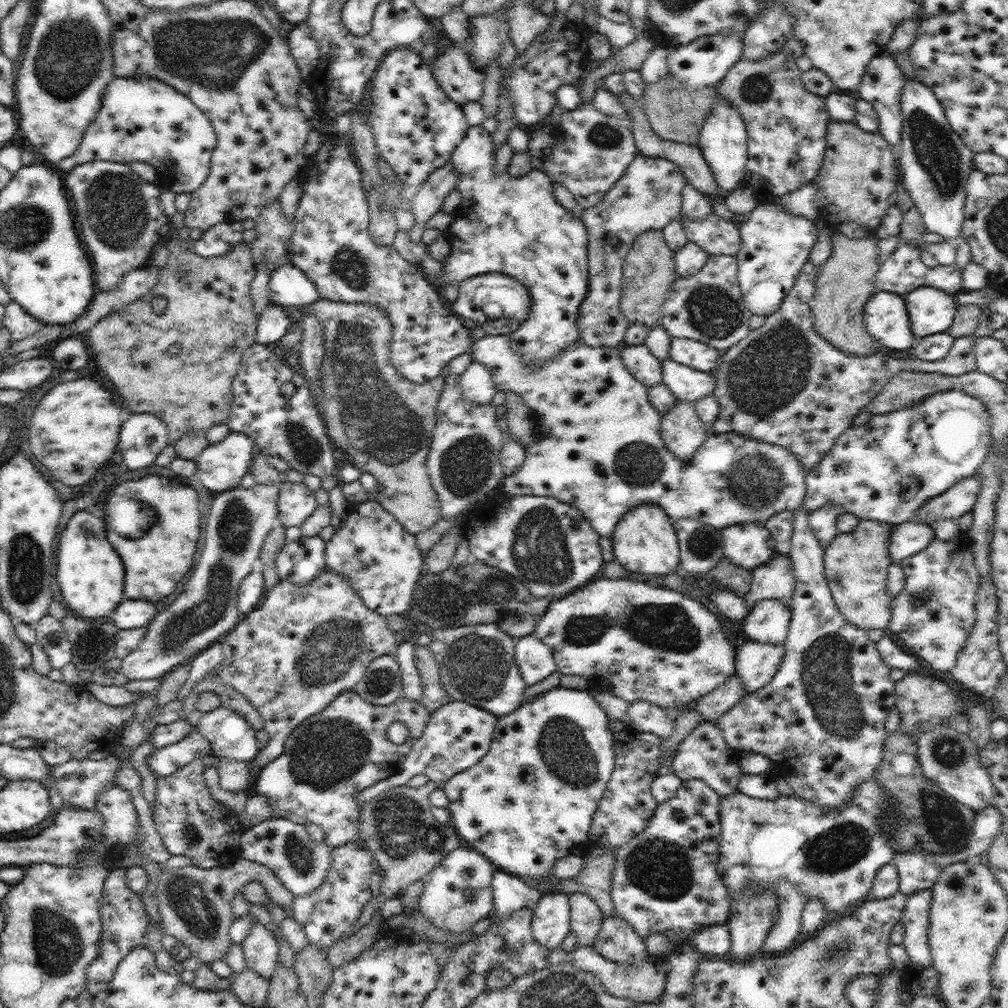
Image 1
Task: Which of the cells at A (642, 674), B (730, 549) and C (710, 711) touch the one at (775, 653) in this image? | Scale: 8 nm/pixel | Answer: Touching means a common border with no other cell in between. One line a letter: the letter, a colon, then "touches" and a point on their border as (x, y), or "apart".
A: touches (734, 662)
B: apart
C: touches (741, 682)

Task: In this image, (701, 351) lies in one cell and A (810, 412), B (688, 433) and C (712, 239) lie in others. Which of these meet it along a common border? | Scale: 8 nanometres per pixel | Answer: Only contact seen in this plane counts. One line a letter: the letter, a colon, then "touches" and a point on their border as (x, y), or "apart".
A: touches (718, 363)
B: apart
C: apart

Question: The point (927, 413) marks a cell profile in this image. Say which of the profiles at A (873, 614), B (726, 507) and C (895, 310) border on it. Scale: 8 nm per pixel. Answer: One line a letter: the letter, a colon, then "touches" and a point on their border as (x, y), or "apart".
A: touches (876, 520)
B: touches (806, 487)
C: apart

